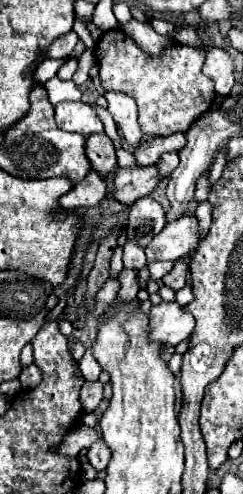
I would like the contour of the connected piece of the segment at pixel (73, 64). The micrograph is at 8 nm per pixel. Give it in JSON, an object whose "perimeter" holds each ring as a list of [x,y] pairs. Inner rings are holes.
{"perimeter":[[[68,57],[68,61],[58,69],[58,77],[60,77],[60,79],[72,79],[76,67],[78,67],[78,59]]]}

